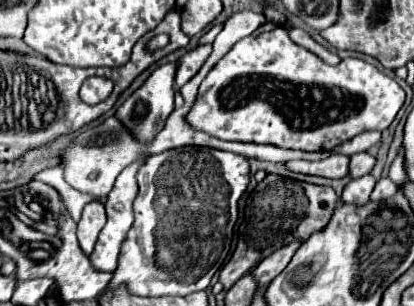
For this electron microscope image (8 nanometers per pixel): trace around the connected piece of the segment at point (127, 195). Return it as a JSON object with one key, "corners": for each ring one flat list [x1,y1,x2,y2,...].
{"corners":[[144,159,126,167,124,173,118,175,116,185,112,187,112,191,108,195,108,201,106,201,108,223,100,231,96,247,90,255,90,261,98,271,110,271,112,273,114,265,118,263,120,245,122,245,130,225,134,223,132,203,134,203,134,195,138,193,136,171,142,163,144,163]]}

